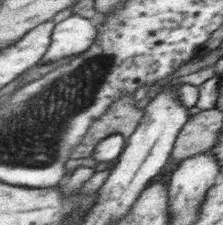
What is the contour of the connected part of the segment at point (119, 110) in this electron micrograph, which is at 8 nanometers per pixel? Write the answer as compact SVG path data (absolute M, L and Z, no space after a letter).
M126 94L111 107L106 115L94 123L96 127L92 127L92 135L87 135L84 147L76 151L74 159L92 157L92 153L96 151L96 145L110 135L122 134L127 138L132 137L143 122L145 112L146 110L138 107L134 94Z

